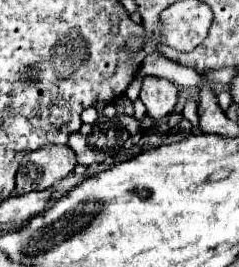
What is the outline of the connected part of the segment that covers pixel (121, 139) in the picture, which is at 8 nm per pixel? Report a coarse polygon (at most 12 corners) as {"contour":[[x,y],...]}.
{"contour":[[99,117],[71,133],[79,165],[119,153],[129,133],[117,119]]}

